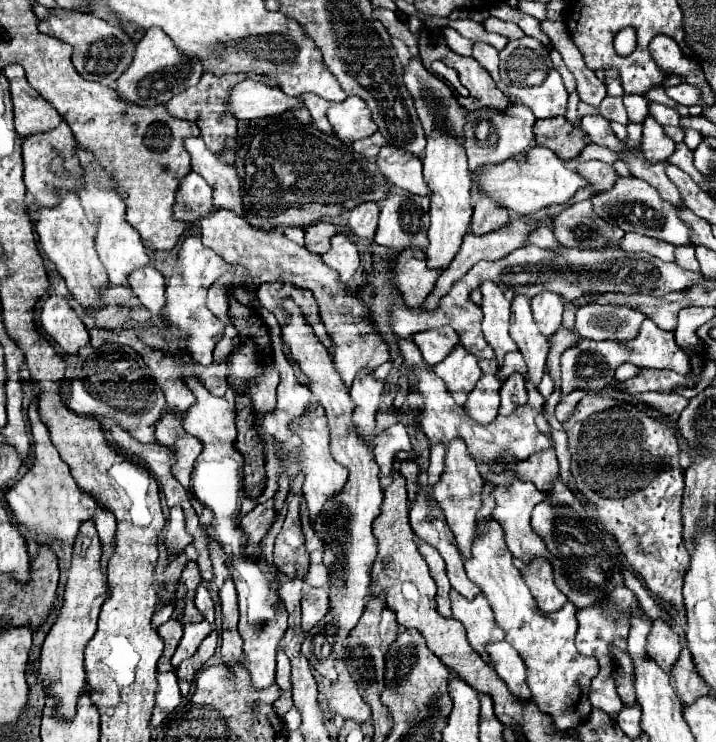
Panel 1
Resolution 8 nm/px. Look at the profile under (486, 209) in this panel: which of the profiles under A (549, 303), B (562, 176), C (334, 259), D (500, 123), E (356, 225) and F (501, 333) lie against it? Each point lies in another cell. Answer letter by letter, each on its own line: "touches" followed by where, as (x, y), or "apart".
A: apart
B: touches (495, 202)
C: apart
D: apart
E: apart
F: apart

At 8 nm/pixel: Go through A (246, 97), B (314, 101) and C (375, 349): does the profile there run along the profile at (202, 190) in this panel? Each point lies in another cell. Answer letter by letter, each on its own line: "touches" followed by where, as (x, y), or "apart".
A: apart
B: apart
C: touches (205, 215)

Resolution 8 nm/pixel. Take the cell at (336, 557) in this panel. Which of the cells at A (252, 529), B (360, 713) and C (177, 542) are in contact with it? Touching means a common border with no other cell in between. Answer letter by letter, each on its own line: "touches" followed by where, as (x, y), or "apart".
A: apart
B: touches (336, 670)
C: apart

